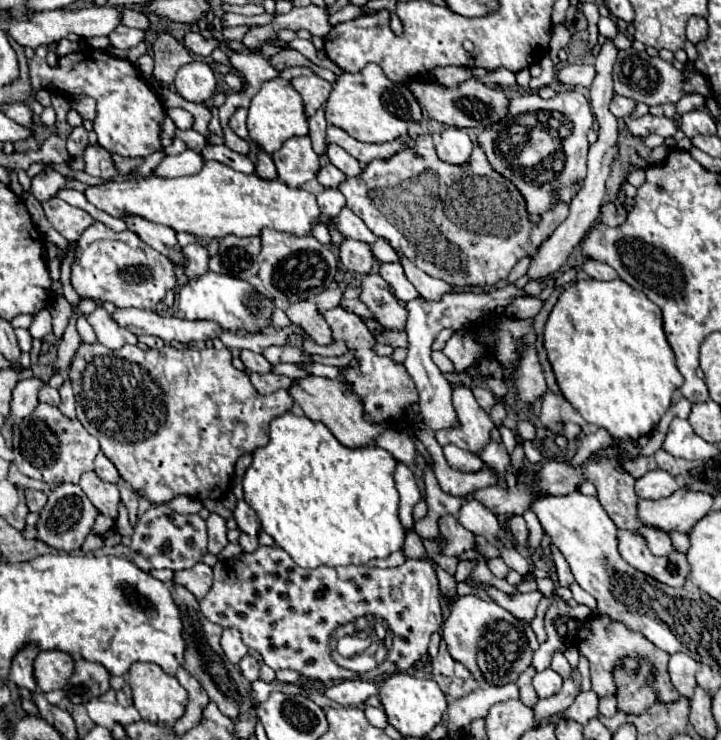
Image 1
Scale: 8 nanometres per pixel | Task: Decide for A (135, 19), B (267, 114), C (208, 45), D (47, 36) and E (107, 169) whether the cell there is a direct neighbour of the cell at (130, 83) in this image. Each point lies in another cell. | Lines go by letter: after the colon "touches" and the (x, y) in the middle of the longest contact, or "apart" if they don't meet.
A: apart
B: apart
C: apart
D: touches (41, 44)
E: touches (104, 148)

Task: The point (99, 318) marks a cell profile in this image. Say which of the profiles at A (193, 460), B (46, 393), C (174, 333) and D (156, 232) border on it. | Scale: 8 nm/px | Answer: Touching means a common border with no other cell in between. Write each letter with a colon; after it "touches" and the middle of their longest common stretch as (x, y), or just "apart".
A: touches (115, 349)
B: apart
C: touches (121, 326)
D: apart

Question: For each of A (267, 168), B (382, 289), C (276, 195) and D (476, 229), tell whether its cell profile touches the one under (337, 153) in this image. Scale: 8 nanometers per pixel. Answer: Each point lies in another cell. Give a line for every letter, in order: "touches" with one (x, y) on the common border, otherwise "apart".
A: apart
B: apart
C: apart
D: touches (356, 176)

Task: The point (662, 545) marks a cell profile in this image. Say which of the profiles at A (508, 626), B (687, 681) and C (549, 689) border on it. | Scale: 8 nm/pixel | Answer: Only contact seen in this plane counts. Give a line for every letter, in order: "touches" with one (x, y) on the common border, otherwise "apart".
A: apart
B: apart
C: apart

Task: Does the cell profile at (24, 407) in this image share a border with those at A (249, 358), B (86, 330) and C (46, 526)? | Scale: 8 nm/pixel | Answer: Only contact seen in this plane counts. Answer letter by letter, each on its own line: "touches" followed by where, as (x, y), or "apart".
A: apart
B: apart
C: apart

